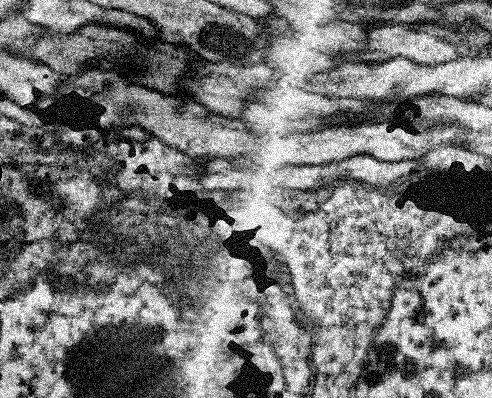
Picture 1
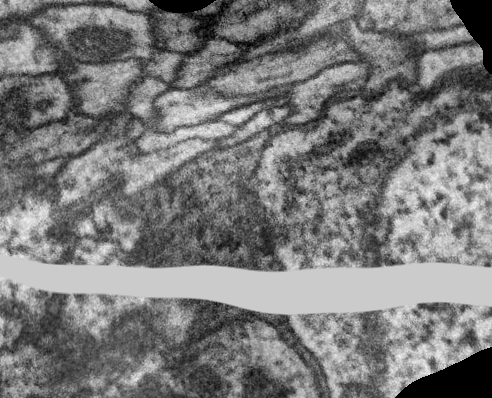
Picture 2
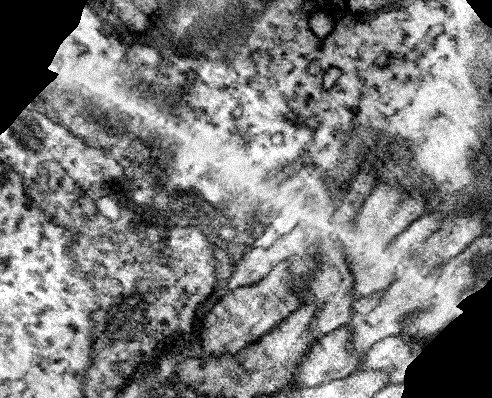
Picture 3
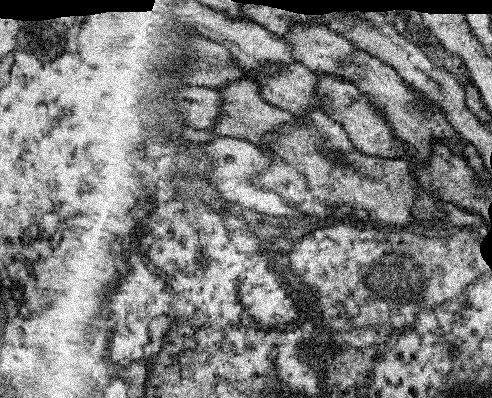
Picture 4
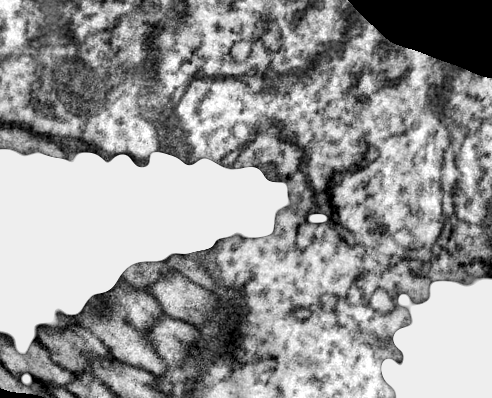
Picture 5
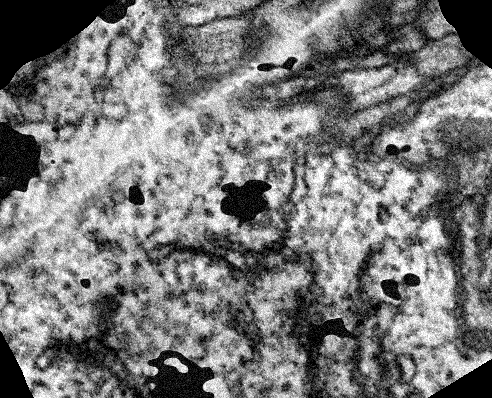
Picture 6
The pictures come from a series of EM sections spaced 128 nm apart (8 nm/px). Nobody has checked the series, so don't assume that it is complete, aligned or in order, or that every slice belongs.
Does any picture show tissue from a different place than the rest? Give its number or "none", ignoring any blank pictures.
none

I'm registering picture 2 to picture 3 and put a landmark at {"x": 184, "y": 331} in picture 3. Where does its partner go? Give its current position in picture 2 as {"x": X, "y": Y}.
{"x": 338, "y": 119}

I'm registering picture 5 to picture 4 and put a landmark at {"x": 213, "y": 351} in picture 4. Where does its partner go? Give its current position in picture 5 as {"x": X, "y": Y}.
{"x": 287, "y": 86}

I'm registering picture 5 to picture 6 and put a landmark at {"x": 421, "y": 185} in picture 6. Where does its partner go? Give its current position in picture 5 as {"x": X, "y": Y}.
{"x": 133, "y": 74}

